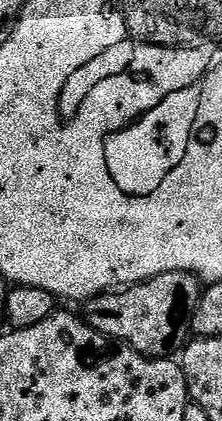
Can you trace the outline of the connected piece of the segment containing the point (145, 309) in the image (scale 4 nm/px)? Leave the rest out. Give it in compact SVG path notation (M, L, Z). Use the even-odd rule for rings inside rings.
M190 272L159 274L141 284L131 284L84 301L83 318L96 332L102 332L110 340L130 344L144 356L169 358L190 339L195 306L202 291L202 281Z

